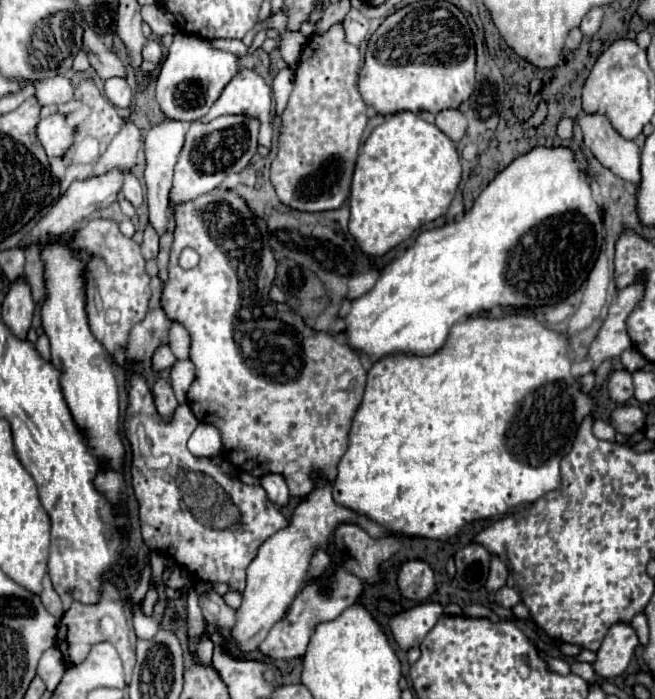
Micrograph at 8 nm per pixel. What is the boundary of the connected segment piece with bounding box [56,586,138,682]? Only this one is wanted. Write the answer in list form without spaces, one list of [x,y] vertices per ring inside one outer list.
[[[106,586],[98,604],[72,602],[70,610],[60,620],[56,646],[62,652],[66,664],[82,664],[94,644],[110,642],[118,650],[118,654],[122,658],[122,664],[124,664],[126,682],[130,682],[132,670],[134,670],[134,664],[136,664],[136,660],[134,660],[134,656],[136,656],[136,640],[138,638],[136,638],[136,632],[134,632],[134,626],[132,626],[130,608],[122,604],[122,596],[114,586]]]

